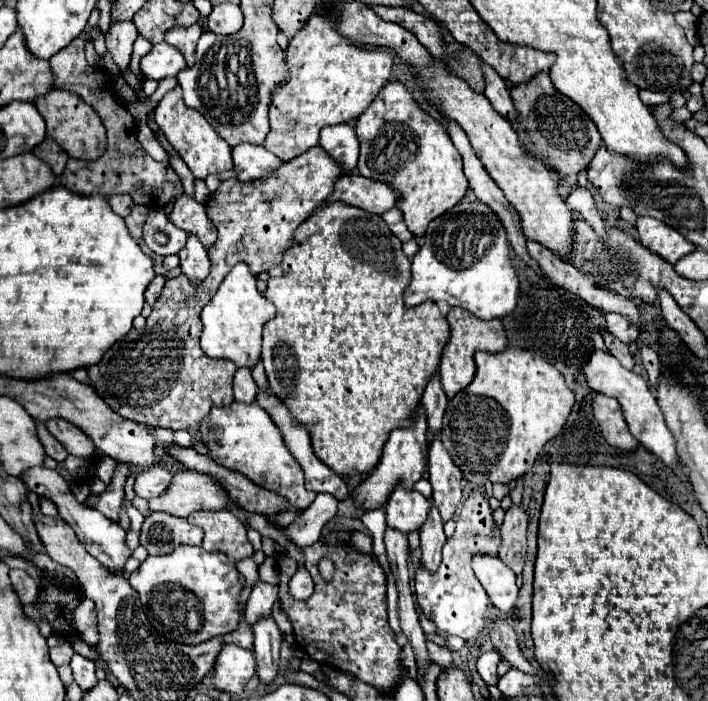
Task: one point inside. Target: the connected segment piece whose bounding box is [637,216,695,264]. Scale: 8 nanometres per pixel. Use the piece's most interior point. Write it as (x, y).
(661, 239)

